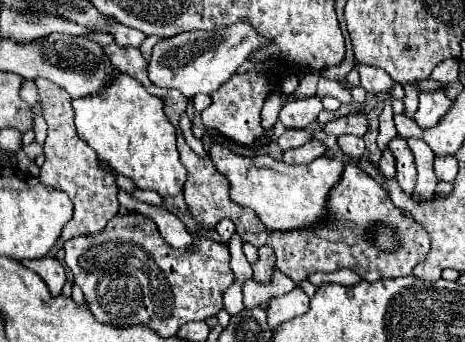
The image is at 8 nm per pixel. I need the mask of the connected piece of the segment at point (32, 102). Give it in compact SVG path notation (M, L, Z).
M24 79L22 88L20 89L20 96L31 107L35 107L36 105L40 104L37 88L33 81Z

